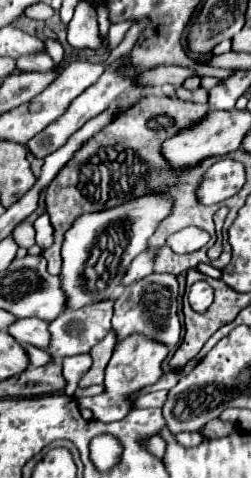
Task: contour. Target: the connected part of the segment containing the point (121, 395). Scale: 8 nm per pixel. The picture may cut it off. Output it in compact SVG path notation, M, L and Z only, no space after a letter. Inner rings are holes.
M130 334L128 338L120 340L114 346L114 354L112 354L112 358L110 358L110 362L106 366L106 380L104 380L106 392L94 397L78 398L79 408L92 410L94 418L100 420L100 422L122 420L132 408L132 400L128 396L138 392L142 386L154 384L162 376L160 366L162 366L162 360L166 356L168 356L168 346L166 344L162 344L162 342L154 340L154 338L148 338L144 334Z

